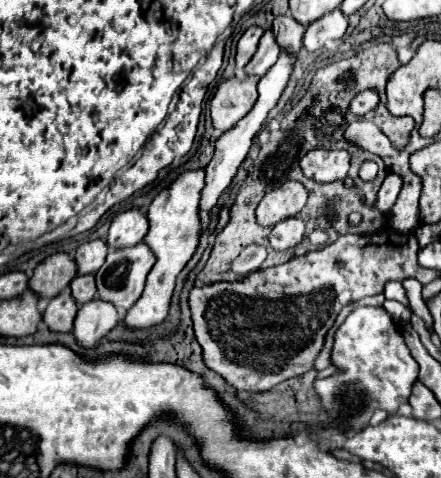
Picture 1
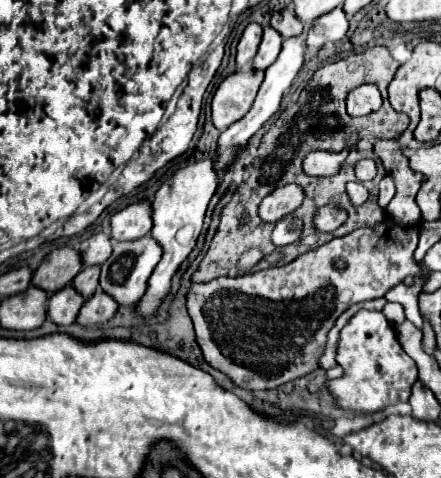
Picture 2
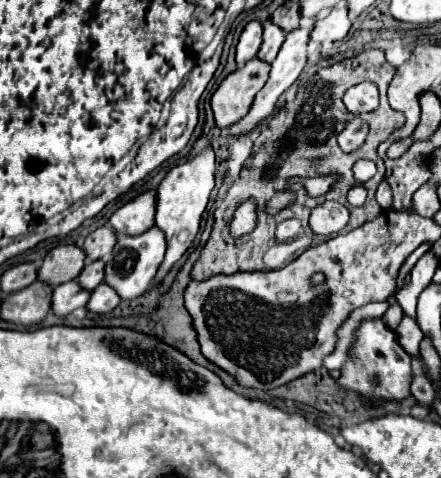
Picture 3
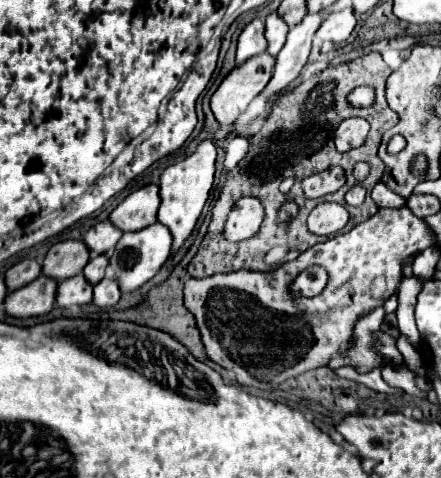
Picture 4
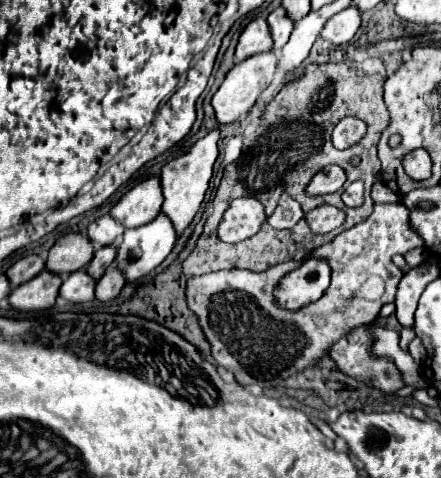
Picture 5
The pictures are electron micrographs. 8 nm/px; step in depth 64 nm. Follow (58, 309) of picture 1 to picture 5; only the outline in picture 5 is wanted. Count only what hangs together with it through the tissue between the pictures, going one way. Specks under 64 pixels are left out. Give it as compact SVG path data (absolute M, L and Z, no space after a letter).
M80 268L80 270L70 272L66 276L66 280L60 286L60 296L66 298L68 302L74 302L74 304L92 302L94 288L96 288L96 280L92 276L88 276L86 268Z

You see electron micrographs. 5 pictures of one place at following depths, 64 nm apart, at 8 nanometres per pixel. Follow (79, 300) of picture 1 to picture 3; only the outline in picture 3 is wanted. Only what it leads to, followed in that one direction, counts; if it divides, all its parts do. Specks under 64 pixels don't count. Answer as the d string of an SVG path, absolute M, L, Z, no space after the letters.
M94 260L94 262L86 264L84 270L82 270L80 276L78 276L80 286L86 288L86 290L90 290L90 292L92 292L102 280L104 280L104 262L102 262L102 260Z

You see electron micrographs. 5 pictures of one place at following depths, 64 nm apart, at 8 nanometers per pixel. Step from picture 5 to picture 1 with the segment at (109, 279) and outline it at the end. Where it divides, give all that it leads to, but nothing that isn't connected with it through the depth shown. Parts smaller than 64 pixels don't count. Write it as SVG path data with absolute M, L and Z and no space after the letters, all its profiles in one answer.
M94 298L92 302L80 306L74 320L74 336L80 346L94 348L118 322L116 306Z

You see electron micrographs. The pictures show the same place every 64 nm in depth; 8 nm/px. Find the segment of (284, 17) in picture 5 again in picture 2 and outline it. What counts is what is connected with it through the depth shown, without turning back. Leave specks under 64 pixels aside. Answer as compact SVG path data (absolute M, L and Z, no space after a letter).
M264 26L264 36L262 36L262 42L260 42L258 54L252 60L252 68L266 70L276 60L282 42L284 42L284 38L272 26Z

